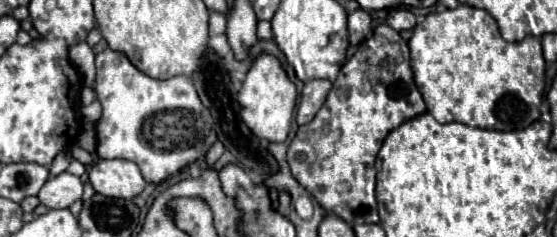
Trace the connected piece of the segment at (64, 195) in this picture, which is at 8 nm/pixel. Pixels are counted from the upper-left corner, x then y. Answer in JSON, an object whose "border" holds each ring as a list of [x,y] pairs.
{"border":[[[61,173],[57,177],[51,177],[39,191],[39,201],[49,209],[67,209],[71,203],[81,199],[83,195],[83,183],[79,177],[71,173]]]}

